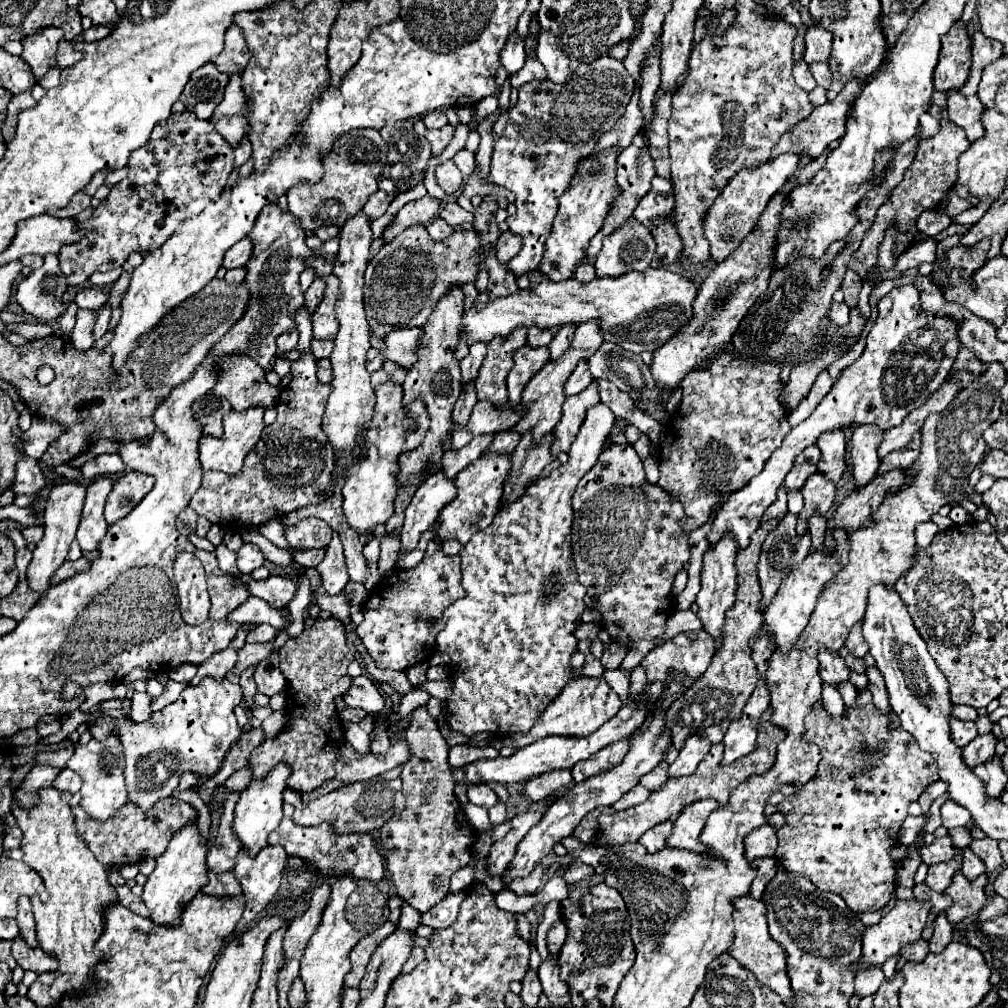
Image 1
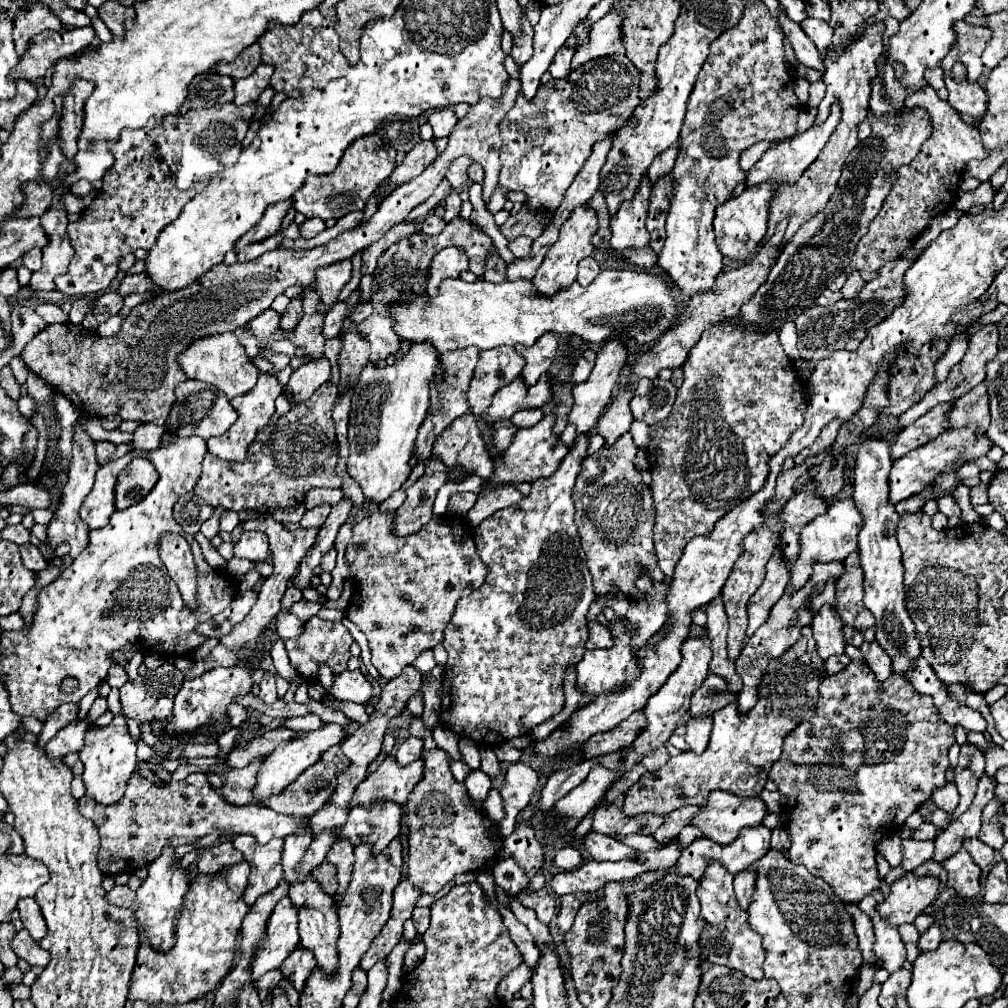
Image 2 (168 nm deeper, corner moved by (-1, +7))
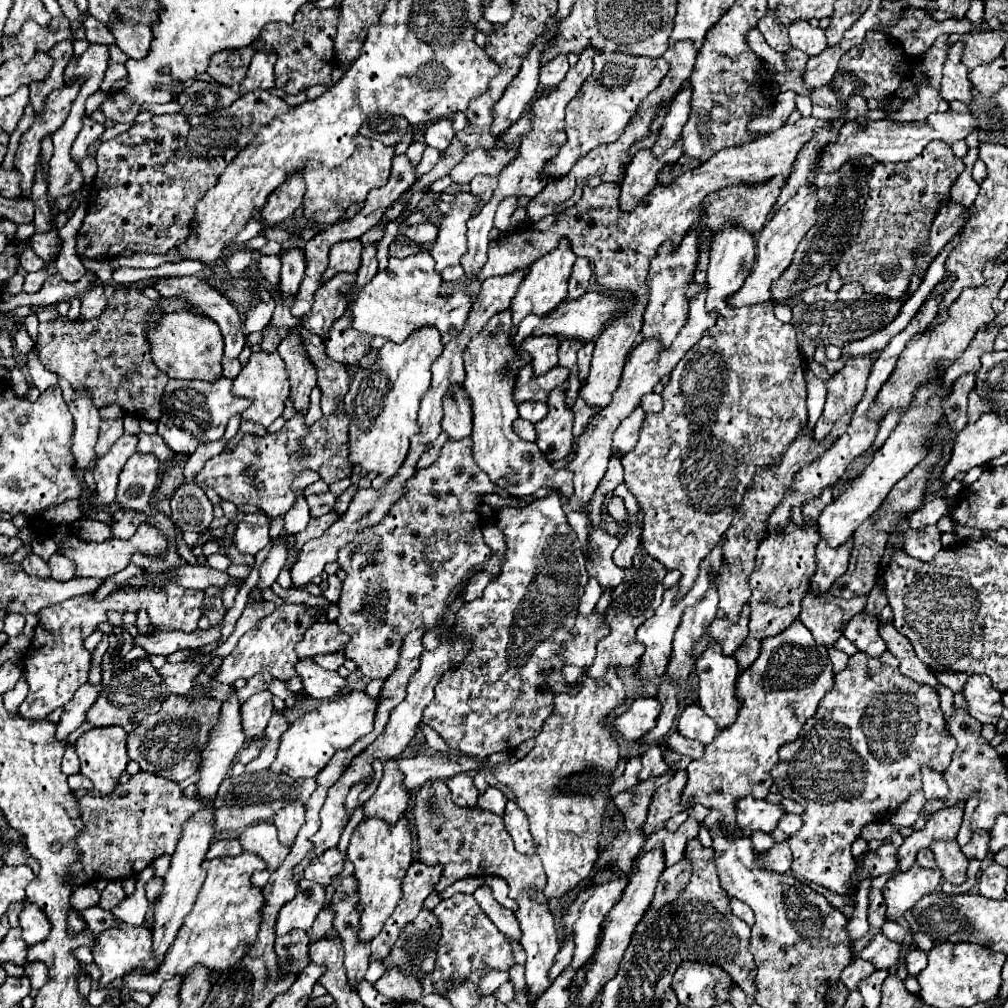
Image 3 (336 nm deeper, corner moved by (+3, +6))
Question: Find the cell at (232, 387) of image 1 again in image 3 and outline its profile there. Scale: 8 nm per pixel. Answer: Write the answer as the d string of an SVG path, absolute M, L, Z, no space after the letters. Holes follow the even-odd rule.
M157 308L151 314L151 322L155 322L155 328L149 330L147 338L151 342L151 354L153 362L159 370L163 370L169 378L181 378L181 380L205 380L215 382L223 374L223 336L221 330L211 318L199 318L187 310L163 314Z

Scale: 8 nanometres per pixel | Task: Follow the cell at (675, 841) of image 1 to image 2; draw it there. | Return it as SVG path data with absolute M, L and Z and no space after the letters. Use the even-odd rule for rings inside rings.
M711 791L709 801L693 819L705 837L717 843L731 843L743 827L757 827L763 823L767 807L759 797L737 797L729 791Z

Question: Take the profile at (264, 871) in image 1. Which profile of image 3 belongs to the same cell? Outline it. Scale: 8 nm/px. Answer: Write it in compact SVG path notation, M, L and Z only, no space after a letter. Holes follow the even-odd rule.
M261 822L261 824L255 824L255 826L249 826L247 830L243 830L239 834L239 842L241 842L241 848L245 852L253 852L257 854L259 858L265 860L267 868L261 870L261 872L255 872L253 878L251 878L251 884L257 888L257 890L263 890L263 886L267 884L269 876L281 866L281 862L287 858L289 854L289 848L283 846L277 838L277 830L271 822Z

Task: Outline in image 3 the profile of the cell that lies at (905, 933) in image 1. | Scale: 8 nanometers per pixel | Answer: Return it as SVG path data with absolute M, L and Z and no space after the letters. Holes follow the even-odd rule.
M911 866L907 872L899 872L887 880L883 886L883 898L887 904L887 920L899 920L907 910L919 902L929 892L941 884L941 870L939 868L921 868Z

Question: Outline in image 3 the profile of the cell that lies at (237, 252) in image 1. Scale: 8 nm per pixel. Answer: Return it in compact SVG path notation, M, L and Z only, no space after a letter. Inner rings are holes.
M293 174L287 178L279 190L271 194L267 204L261 210L261 222L265 226L277 226L285 220L289 220L297 208L303 206L303 194L305 194L305 184L301 174Z

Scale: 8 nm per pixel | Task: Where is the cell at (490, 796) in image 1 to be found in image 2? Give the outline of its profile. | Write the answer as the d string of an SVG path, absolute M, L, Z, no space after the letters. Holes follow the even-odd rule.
M471 771L465 779L465 787L467 787L467 793L471 799L475 801L485 801L489 789L491 789L491 779L483 773L483 771Z

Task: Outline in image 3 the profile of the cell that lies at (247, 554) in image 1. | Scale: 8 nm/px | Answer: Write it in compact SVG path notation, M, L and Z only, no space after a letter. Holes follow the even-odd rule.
M249 514L243 522L237 524L233 544L241 554L257 554L271 542L269 538L269 522L263 514Z

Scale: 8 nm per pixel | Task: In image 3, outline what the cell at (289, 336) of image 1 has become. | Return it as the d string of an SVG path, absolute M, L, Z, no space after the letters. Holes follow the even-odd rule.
M293 248L289 252L285 252L281 256L281 282L279 282L279 290L283 294L283 300L293 298L303 282L303 274L305 274L305 258L303 252L299 248Z

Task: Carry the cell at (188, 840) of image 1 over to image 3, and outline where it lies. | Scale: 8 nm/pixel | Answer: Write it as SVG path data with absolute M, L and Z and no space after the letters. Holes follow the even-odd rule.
M117 918L117 922L109 930L103 930L97 936L97 946L93 950L95 964L101 968L101 984L99 986L107 986L109 982L123 978L133 968L143 968L147 972L157 970L159 962L155 962L155 956L151 954L151 944L153 944L151 942L151 924L143 922L141 926L131 926Z

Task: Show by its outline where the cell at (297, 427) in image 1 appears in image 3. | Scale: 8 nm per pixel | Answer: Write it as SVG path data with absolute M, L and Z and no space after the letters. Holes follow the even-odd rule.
M337 400L335 416L321 416L313 426L305 424L303 414L295 414L279 432L265 436L245 434L231 452L223 450L207 460L195 474L193 482L201 488L215 490L225 502L235 506L251 504L267 516L287 514L287 510L295 504L295 490L291 490L291 482L299 470L315 470L327 484L351 476L351 464L347 464L347 426L349 422L343 410L343 400ZM247 470L255 472L255 480L249 478Z

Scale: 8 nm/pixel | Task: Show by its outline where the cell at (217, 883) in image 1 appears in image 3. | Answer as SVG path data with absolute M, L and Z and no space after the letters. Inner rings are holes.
M229 838L229 840L217 840L211 844L209 852L207 852L207 860L219 858L219 856L239 856L243 850L239 846L237 838Z

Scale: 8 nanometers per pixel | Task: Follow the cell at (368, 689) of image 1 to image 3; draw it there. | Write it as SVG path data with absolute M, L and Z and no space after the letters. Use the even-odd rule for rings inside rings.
M311 658L299 660L297 674L303 680L305 692L315 700L331 700L345 692L347 680L339 672L329 672L319 668Z

